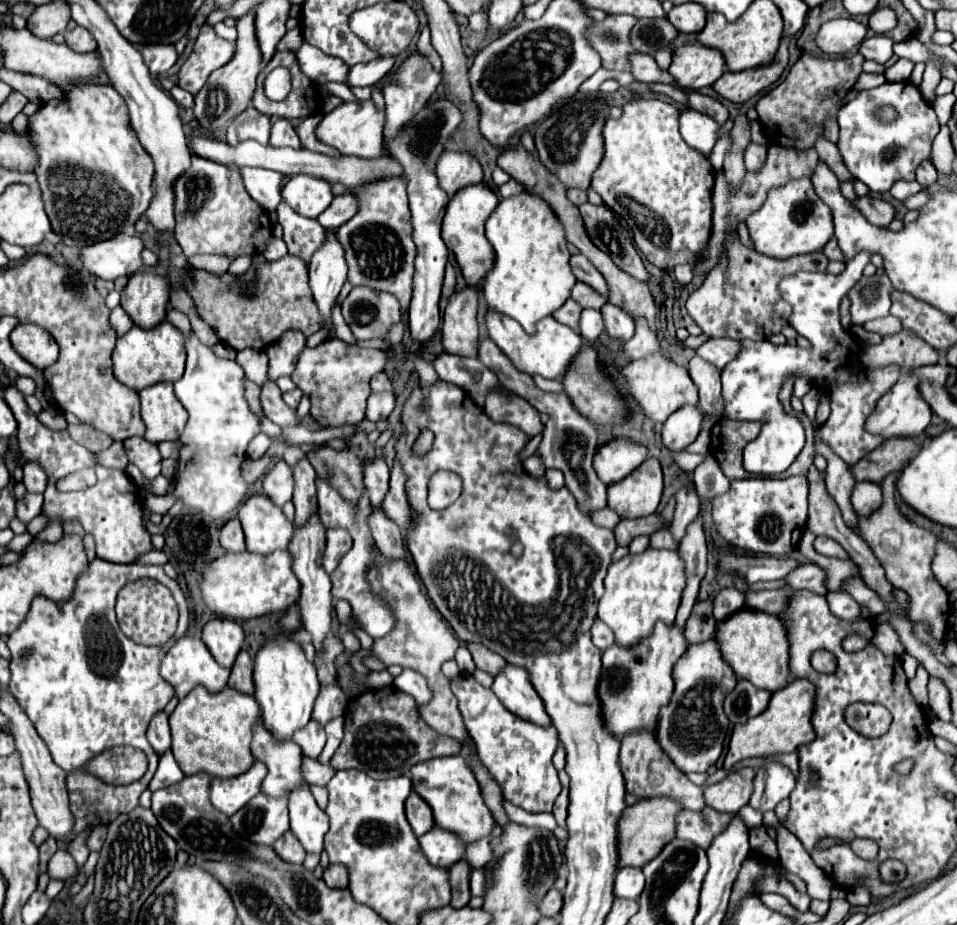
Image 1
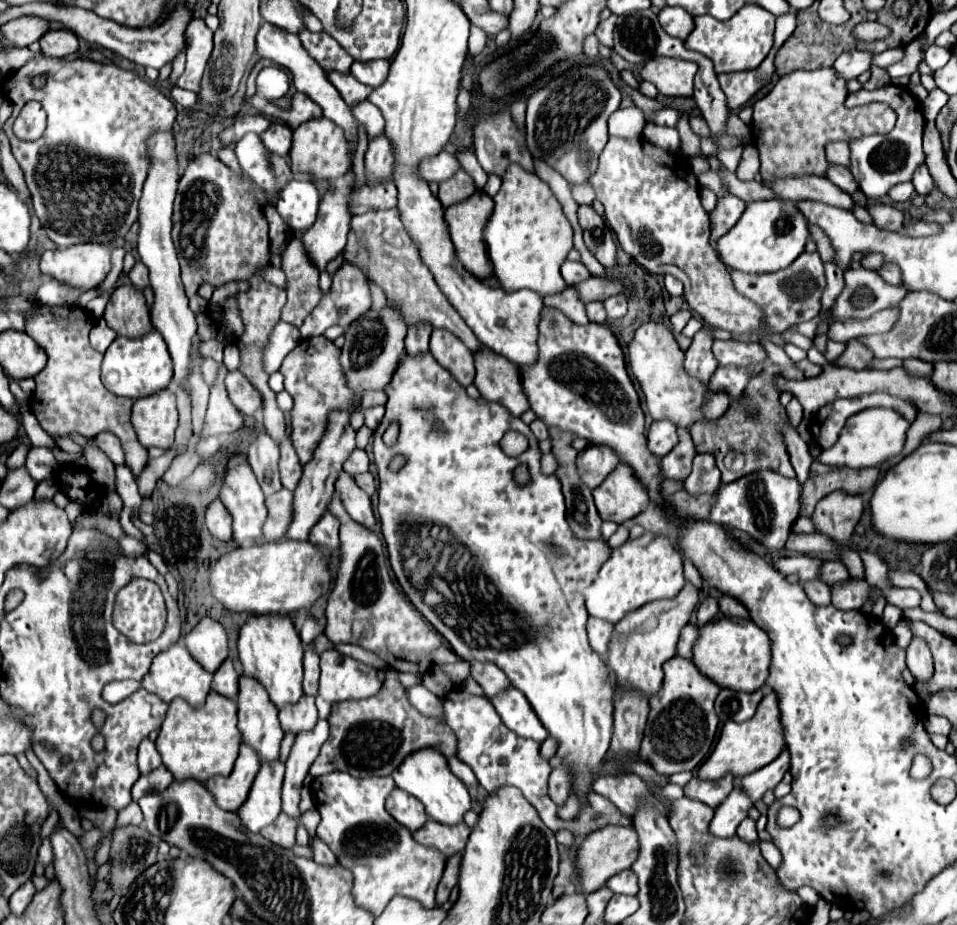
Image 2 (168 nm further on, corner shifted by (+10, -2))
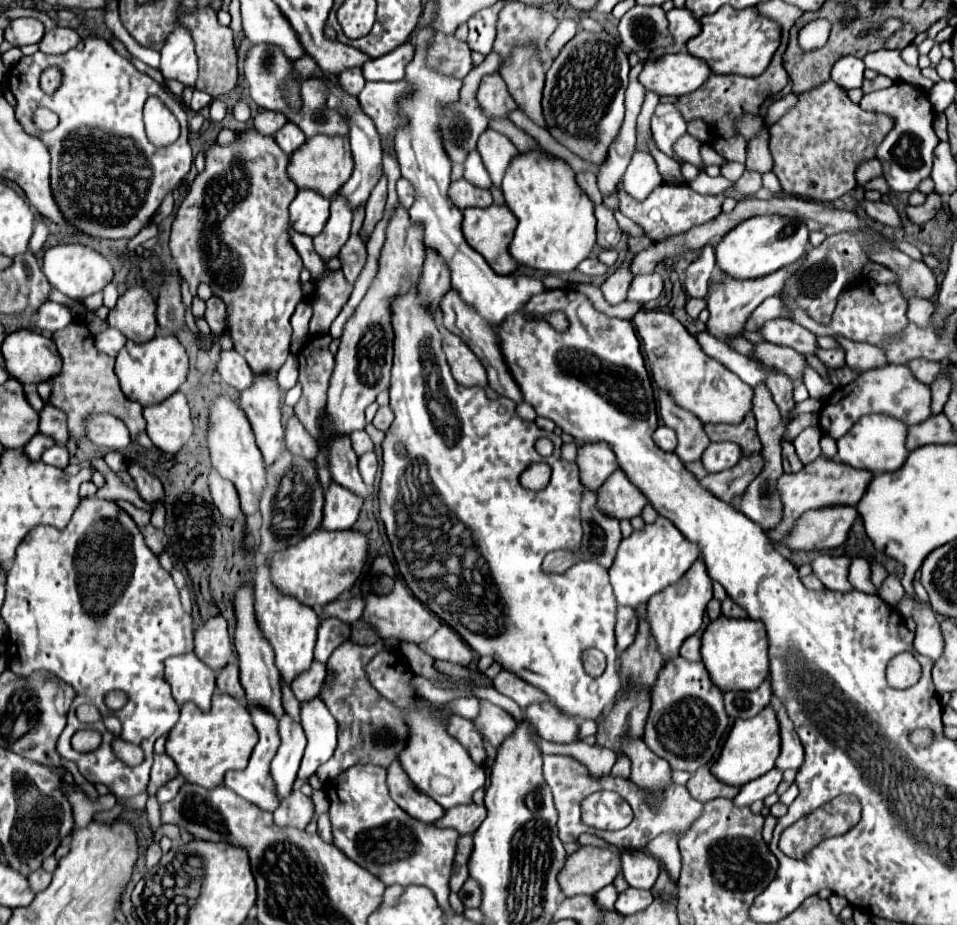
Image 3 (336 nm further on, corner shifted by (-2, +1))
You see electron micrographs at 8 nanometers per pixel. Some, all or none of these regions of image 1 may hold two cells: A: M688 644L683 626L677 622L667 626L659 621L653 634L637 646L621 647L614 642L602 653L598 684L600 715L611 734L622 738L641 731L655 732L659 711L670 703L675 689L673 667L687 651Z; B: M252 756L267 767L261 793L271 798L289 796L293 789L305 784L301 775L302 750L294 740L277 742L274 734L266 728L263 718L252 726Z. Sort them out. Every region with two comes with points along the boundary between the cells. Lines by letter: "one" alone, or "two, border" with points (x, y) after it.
A: one
B: one

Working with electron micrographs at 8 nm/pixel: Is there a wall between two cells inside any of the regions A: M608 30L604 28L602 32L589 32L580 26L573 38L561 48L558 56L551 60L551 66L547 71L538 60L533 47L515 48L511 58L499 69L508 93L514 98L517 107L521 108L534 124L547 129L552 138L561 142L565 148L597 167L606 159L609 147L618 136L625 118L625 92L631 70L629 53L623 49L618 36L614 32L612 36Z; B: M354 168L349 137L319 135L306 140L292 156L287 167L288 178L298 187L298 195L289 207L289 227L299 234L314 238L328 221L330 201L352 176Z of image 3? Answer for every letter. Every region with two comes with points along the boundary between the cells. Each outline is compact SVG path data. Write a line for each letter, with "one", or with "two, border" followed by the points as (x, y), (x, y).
A: two, border (545, 71), (540, 104), (546, 128)
B: two, border (299, 190), (313, 189), (330, 199)

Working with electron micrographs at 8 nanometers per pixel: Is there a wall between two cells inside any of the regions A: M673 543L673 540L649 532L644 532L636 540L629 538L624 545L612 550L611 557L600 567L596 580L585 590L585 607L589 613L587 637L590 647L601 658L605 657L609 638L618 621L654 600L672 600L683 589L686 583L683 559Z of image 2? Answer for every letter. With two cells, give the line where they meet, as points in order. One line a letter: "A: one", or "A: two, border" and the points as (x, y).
A: two, border (589, 616), (603, 619), (614, 625)

